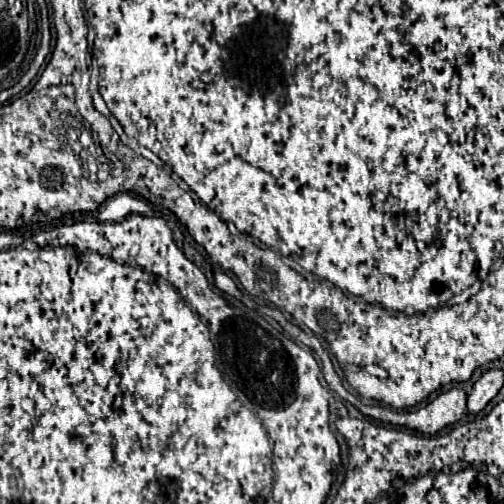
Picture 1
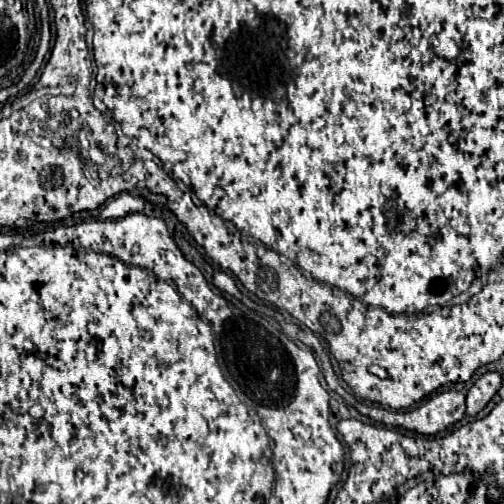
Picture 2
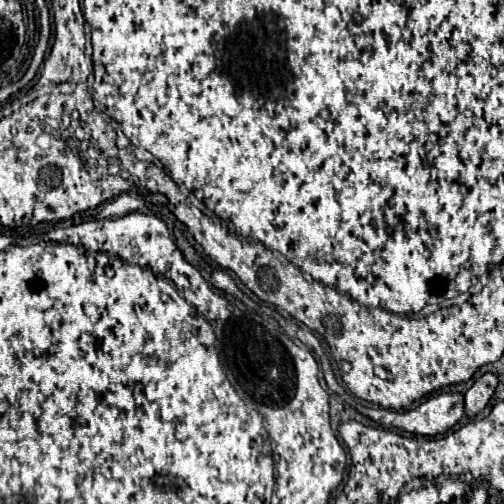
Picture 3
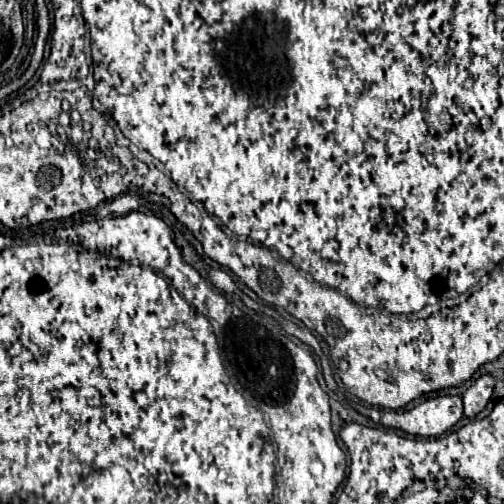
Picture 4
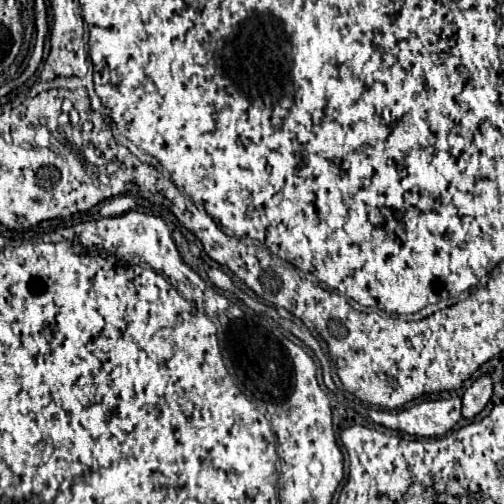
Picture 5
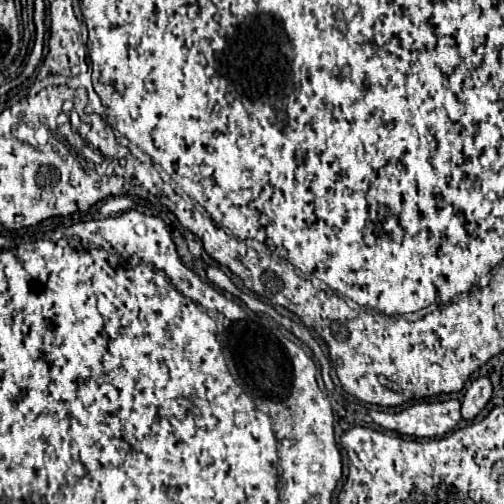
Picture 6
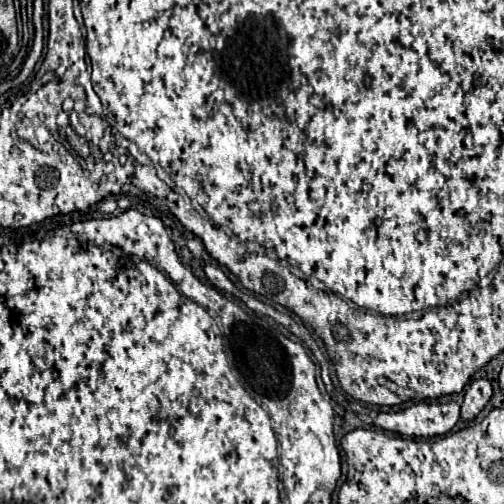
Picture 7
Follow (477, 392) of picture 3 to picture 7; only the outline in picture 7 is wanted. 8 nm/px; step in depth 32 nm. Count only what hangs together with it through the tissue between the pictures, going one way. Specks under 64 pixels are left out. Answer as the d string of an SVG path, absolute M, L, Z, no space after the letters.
M486 378L474 380L470 384L470 388L466 390L466 394L464 394L462 420L466 420L466 422L474 420L480 414L480 410L486 406L486 402L490 400L490 396L492 396L492 384L490 384L490 380L486 380Z

